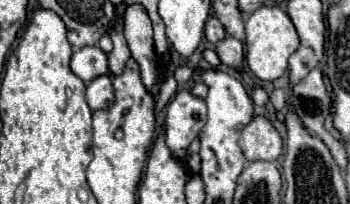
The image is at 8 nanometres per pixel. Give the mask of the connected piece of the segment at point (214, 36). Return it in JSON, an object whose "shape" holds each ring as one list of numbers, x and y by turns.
{"shape":[[208,18,208,22,206,22,206,38,208,38,208,42,218,44,220,40,224,40,224,36,226,36,226,30,220,24,220,20,218,18]]}

